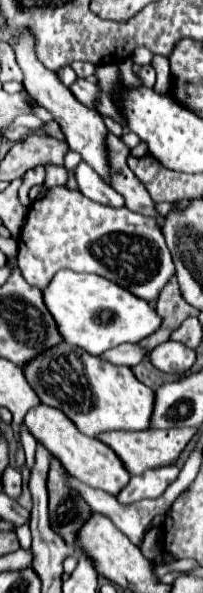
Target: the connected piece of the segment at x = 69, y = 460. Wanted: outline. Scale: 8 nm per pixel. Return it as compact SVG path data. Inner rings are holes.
M35 406L33 410L29 410L29 414L25 416L25 424L29 426L29 430L33 432L33 436L55 456L61 460L61 464L65 466L65 470L81 480L83 484L87 484L89 488L95 490L103 490L111 496L115 496L117 492L121 492L127 484L129 484L129 472L123 466L121 458L107 446L103 444L99 438L89 438L85 436L81 430L77 430L77 426L73 422L69 422L69 418L53 408L53 406Z

